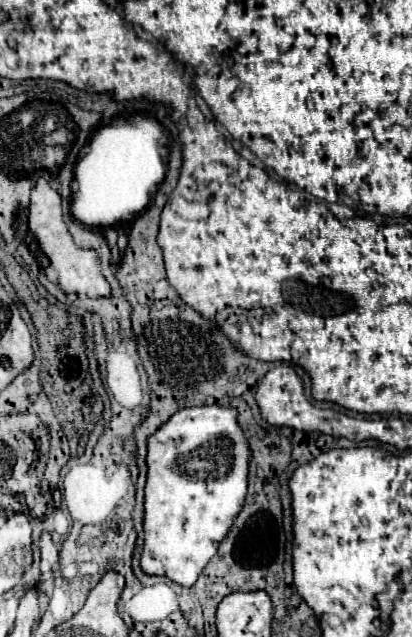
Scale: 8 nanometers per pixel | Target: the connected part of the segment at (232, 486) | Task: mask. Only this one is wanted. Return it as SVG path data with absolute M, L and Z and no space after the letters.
M191 407L177 411L147 441L147 485L145 485L145 545L141 569L149 575L165 575L171 581L191 587L197 575L217 553L221 541L233 529L245 493L249 489L249 443L237 421L235 407Z

